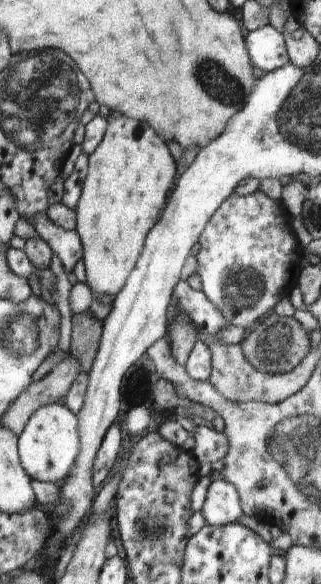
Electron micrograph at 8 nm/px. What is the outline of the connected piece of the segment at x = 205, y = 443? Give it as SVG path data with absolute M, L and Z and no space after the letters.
M200 424L195 426L190 436L193 436L195 440L191 453L200 464L218 462L228 452L229 442L224 432L217 432L214 428Z

